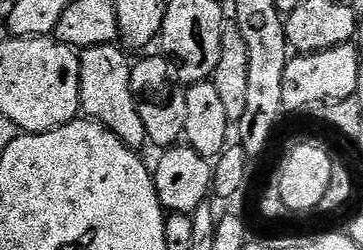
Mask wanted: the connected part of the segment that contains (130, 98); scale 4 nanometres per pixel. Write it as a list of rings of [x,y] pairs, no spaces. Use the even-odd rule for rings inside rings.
[[[117,43],[101,44],[85,49],[80,56],[80,102],[82,112],[89,119],[97,120],[112,134],[116,134],[129,148],[142,150],[147,147],[144,121],[140,119],[139,97],[134,97],[136,77],[132,60],[118,49]]]

